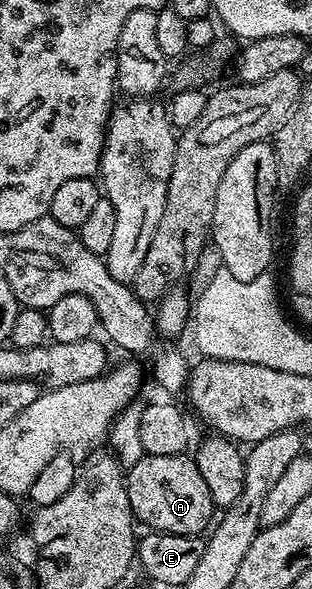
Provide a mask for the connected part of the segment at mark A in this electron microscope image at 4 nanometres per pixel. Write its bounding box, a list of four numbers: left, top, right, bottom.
[125,455,217,537]

